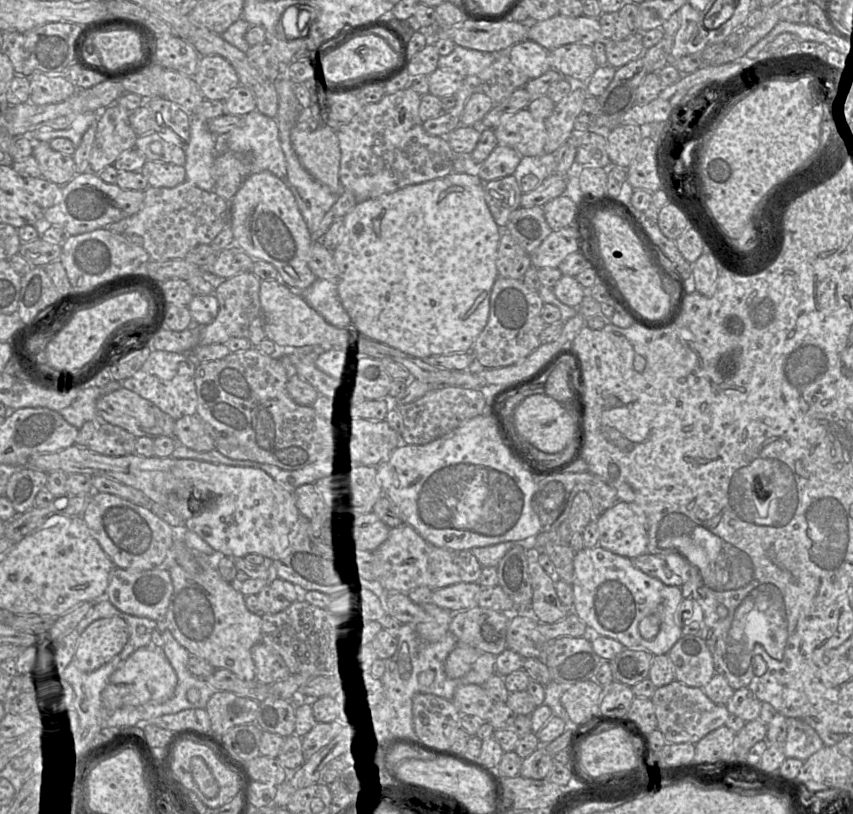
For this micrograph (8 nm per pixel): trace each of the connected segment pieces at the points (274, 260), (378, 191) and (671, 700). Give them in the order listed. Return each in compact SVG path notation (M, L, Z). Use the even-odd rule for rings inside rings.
M270 171L253 172L244 180L230 201L230 206L235 247L242 249L254 260L272 264L279 273L279 279L297 292L304 291L317 279L309 267L313 236L285 179L278 178Z
M411 87L386 94L379 102L365 104L349 123L337 127L341 150L340 182L344 191L350 192L357 203L396 192L406 186L420 184L453 173L455 152L446 137L431 136L423 128L419 115L421 95Z
M679 681L658 687L651 698L657 717L657 729L668 743L698 743L710 732L725 726L730 713L725 705L711 701L702 688L690 687Z

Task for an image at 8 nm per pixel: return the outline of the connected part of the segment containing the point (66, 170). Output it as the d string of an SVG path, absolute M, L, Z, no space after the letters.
M49 142L34 143L33 156L40 166L42 177L61 187L76 175L73 156L53 150Z

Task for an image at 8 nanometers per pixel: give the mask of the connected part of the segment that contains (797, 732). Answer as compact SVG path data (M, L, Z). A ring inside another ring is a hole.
M787 718L787 737L782 747L786 758L806 761L824 747L817 732L805 721Z

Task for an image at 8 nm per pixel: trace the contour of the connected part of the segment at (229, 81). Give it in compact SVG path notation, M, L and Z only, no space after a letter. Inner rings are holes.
M200 56L193 79L206 100L223 101L240 85L234 68L221 56Z

